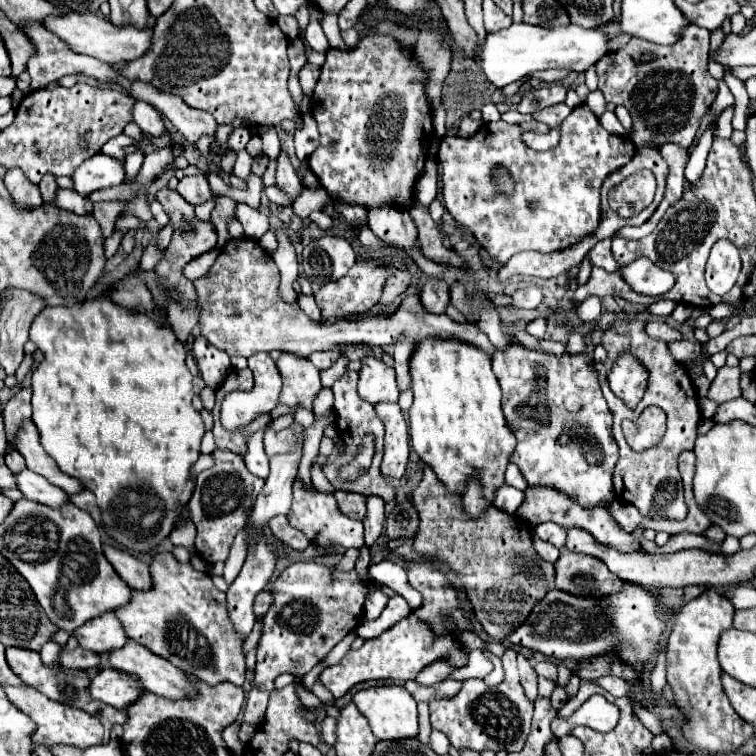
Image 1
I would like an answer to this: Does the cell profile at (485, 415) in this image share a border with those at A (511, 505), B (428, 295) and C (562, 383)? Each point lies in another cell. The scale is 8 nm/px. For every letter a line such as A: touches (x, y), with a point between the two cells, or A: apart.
A: touches (495, 494)
B: apart
C: touches (502, 409)

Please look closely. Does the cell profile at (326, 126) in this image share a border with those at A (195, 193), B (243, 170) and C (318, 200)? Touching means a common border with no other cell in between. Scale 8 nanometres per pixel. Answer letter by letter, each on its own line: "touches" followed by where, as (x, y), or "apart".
A: apart
B: apart
C: touches (325, 191)

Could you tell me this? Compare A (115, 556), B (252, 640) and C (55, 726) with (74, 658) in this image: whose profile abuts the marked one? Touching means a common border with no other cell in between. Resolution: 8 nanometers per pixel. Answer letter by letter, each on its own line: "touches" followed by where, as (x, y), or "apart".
A: apart
B: apart
C: apart

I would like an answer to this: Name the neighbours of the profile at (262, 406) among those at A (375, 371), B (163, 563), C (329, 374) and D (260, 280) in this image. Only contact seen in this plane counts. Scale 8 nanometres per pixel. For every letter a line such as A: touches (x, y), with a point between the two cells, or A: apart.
A: apart
B: apart
C: apart
D: touches (258, 352)

